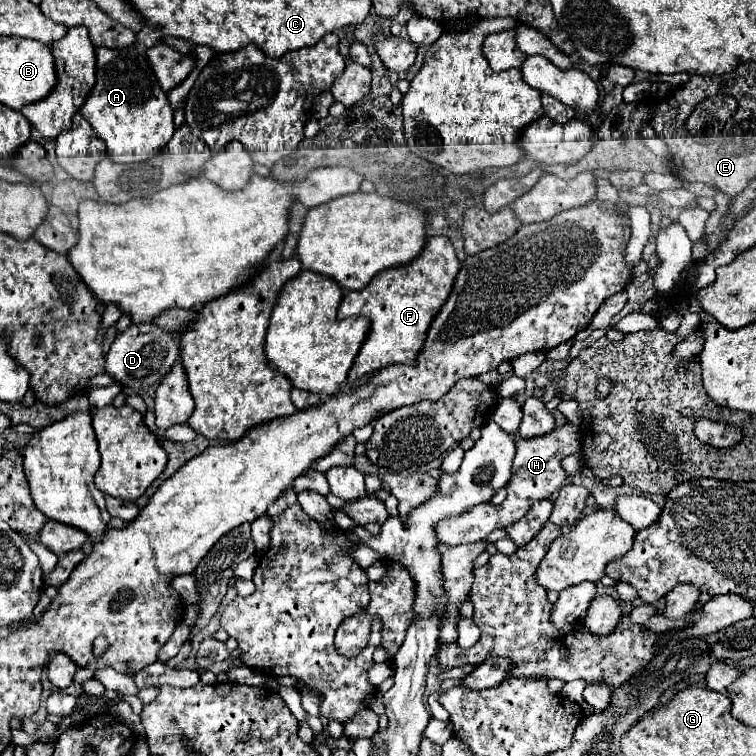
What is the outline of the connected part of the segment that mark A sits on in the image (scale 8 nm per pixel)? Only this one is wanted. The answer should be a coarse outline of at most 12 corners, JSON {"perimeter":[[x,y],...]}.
{"perimeter":[[145,47],[97,49],[81,107],[115,163],[157,155],[173,109]]}

